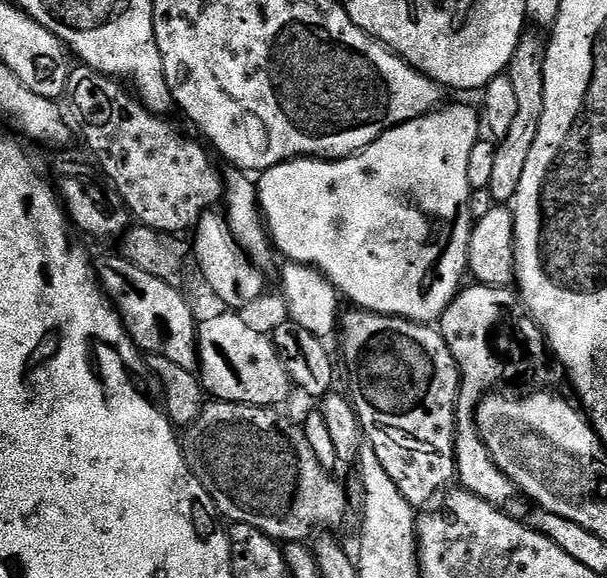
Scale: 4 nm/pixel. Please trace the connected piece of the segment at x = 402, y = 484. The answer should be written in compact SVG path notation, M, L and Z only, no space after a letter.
M353 308L351 312L345 317L343 314L338 325L338 338L340 337L340 349L344 352L344 361L348 364L348 381L352 384L350 400L353 409L356 411L356 418L360 420L360 427L367 444L371 445L378 455L382 467L386 467L386 475L390 475L390 479L394 479L398 491L402 491L404 498L411 501L413 506L424 507L420 505L426 504L435 493L441 492L440 494L443 494L457 480L456 438L458 436L458 424L456 425L456 409L458 410L458 398L460 396L460 369L457 367L454 355L439 328L428 323L408 321L404 317L387 317L384 313L369 313L366 309Z

